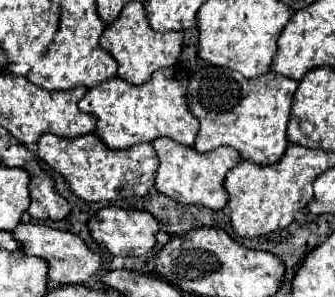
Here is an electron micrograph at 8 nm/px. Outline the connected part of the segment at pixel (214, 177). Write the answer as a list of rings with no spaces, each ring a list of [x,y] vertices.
[[[157,138],[151,142],[151,146],[155,148],[159,158],[155,188],[161,194],[181,204],[197,204],[211,210],[221,210],[227,204],[227,192],[223,190],[223,180],[225,180],[225,174],[241,162],[241,156],[233,148],[223,146],[211,152],[199,154],[189,146],[179,146],[179,142],[171,138]]]

